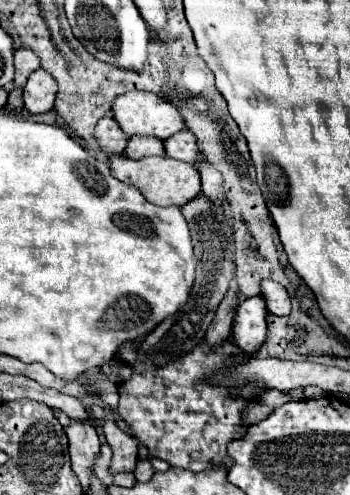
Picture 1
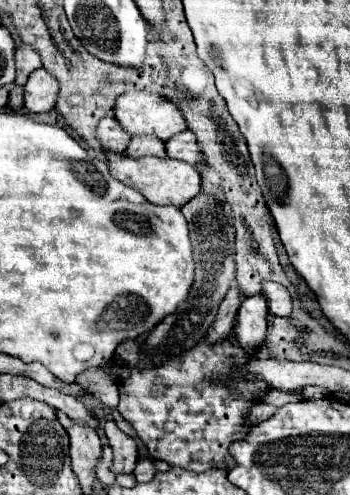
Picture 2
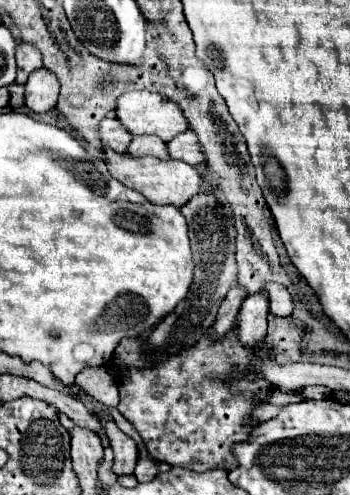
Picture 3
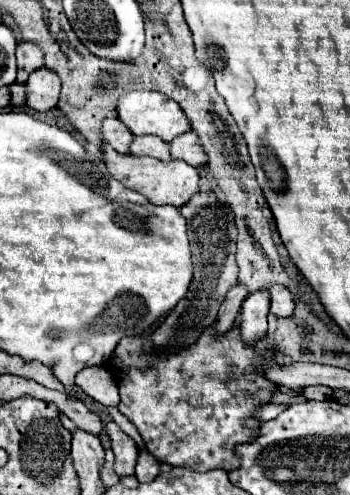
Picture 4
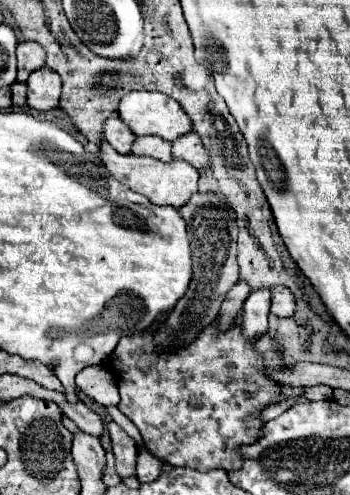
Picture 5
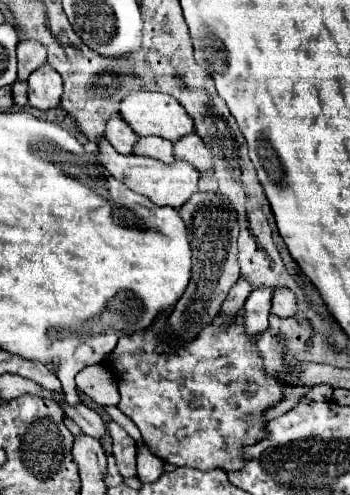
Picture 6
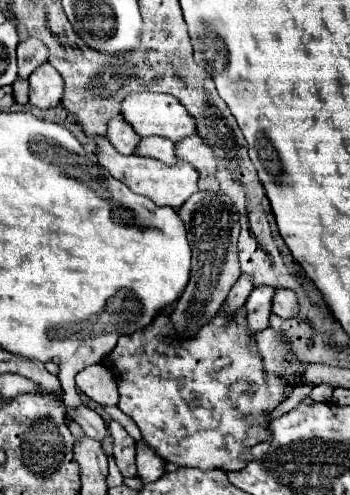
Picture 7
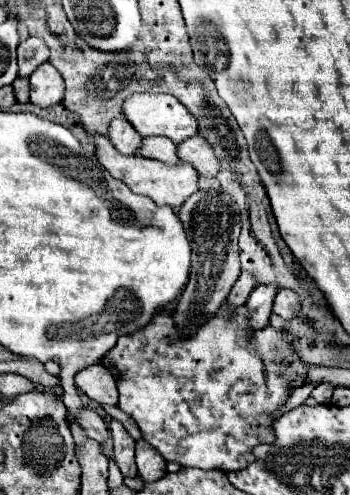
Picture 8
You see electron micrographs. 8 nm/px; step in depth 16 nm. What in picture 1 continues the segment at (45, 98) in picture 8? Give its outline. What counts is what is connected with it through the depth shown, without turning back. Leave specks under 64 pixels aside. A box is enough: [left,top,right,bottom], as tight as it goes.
[22,68,56,114]

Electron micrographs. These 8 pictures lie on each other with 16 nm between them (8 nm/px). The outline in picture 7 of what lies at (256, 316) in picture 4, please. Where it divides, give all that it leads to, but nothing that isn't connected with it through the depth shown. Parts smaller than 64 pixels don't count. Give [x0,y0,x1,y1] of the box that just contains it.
[244,286,274,336]

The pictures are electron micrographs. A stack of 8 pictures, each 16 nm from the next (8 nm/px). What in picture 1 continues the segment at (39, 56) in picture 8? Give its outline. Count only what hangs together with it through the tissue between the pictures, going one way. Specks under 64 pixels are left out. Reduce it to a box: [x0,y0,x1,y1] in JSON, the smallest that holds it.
[14,48,40,88]

